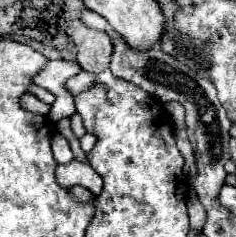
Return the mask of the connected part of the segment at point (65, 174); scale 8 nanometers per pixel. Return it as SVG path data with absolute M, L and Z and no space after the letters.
M74 159L74 163L66 165L58 165L55 169L55 179L61 187L73 187L73 185L81 185L85 189L89 189L93 195L101 193L101 177L93 171L93 167L85 165Z

